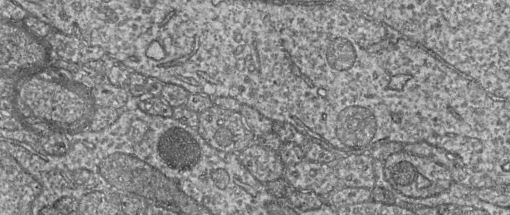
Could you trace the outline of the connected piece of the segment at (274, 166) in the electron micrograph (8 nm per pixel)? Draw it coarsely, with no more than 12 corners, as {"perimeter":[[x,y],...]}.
{"perimeter":[[254,142],[238,154],[260,182],[280,179],[279,152]]}

